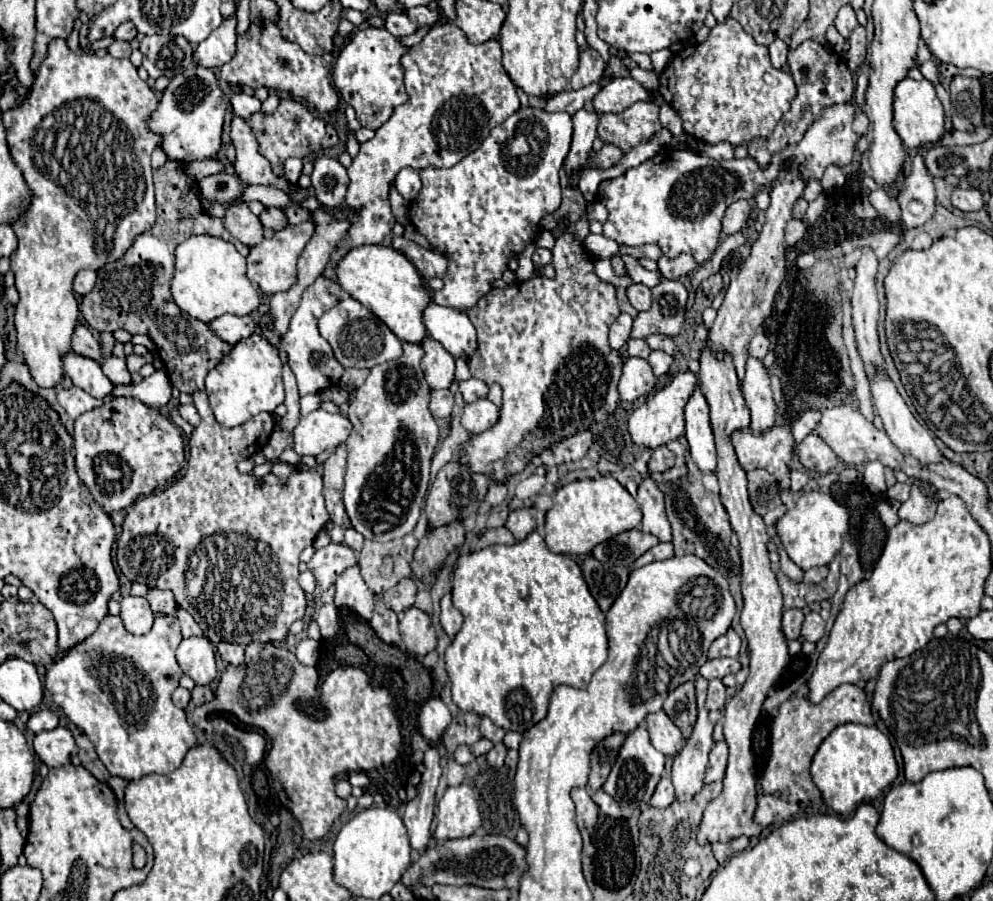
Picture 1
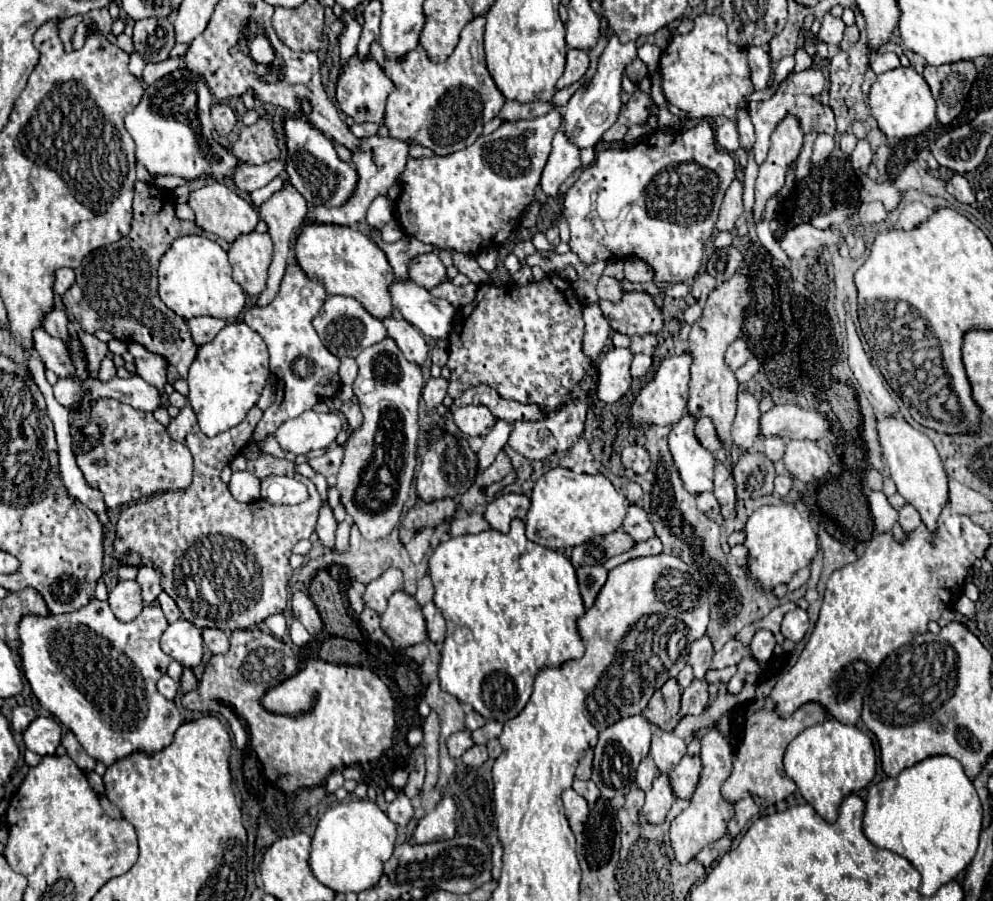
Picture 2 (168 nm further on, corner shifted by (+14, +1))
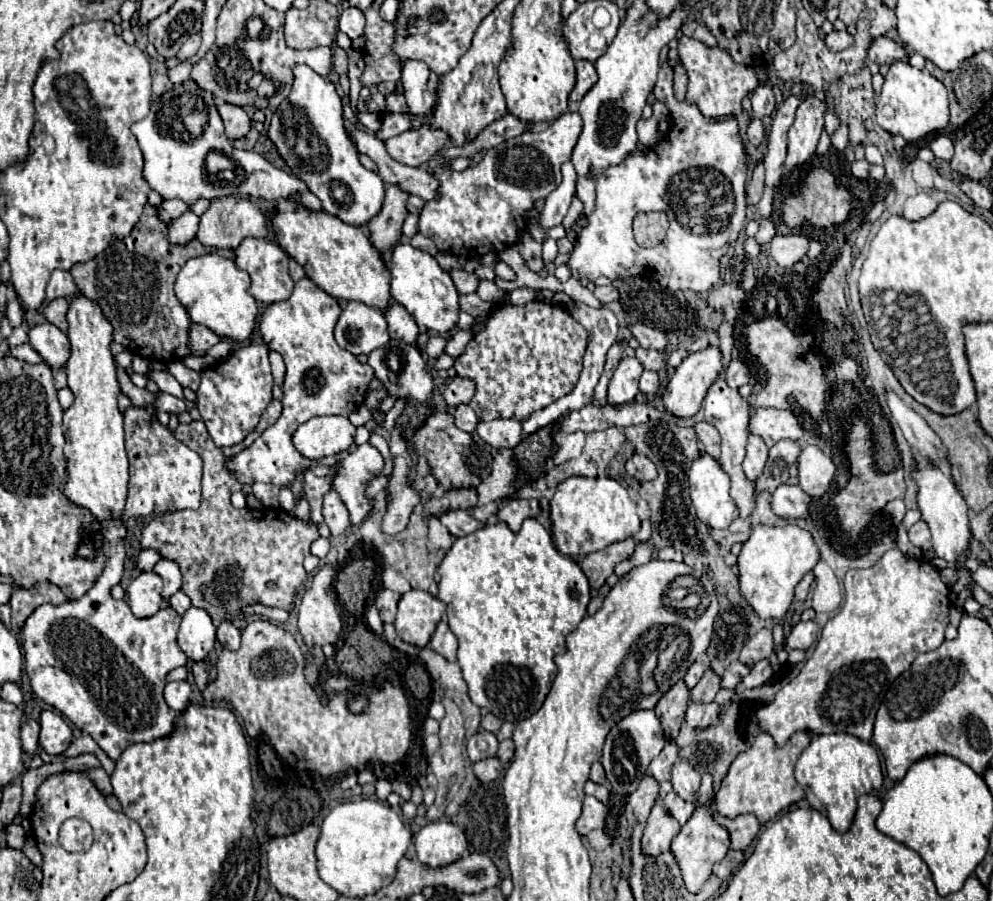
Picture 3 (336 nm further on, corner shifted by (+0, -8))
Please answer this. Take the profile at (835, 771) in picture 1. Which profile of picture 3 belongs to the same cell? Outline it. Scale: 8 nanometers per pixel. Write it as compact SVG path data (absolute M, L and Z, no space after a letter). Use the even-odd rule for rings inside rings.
M851 734L813 736L795 764L795 778L803 786L805 798L811 808L819 810L839 834L845 834L849 830L855 816L857 798L861 794L879 790L883 784L881 762L875 746Z

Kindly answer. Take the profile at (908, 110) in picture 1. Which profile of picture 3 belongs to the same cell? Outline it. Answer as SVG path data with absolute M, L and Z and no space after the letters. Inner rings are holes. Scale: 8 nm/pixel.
M895 60L885 76L885 84L883 84L883 90L881 94L877 96L877 122L881 128L885 128L889 134L895 134L895 136L903 136L905 140L919 140L923 138L925 134L929 132L935 132L935 130L941 130L949 124L949 100L947 100L947 90L945 86L935 78L931 76L927 70L917 70L913 66L909 66L907 62L903 60Z

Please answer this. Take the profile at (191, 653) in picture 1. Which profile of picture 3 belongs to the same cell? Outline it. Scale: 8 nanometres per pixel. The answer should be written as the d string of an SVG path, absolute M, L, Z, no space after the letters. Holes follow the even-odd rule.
M191 606L181 620L177 642L191 660L203 660L215 644L215 624L209 612Z

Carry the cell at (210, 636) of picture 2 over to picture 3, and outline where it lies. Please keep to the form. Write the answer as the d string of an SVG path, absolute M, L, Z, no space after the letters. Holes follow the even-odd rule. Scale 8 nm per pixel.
M225 620L217 626L217 640L227 648L227 650L237 650L241 644L241 632L233 622Z

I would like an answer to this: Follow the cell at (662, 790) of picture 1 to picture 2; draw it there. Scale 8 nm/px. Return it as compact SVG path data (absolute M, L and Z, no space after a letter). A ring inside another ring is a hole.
M645 757L639 765L639 771L637 771L637 787L647 793L653 787L655 777L657 777L657 765L653 765L651 757Z

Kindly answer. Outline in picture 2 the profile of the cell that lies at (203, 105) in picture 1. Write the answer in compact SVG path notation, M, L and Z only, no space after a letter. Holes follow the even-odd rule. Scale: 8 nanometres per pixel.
M177 69L175 73L165 75L157 83L149 85L145 89L141 103L125 117L125 127L137 145L137 161L143 163L151 175L179 175L185 179L197 179L201 173L207 173L211 177L231 177L235 185L247 193L265 187L271 179L275 179L285 169L285 165L279 159L267 161L263 165L247 165L237 157L229 157L229 153L211 139L213 123L209 109L211 109L209 89L201 81L201 77L193 77L189 69ZM193 91L197 93L191 95ZM173 99L175 101L179 99L183 103L197 99L195 107L197 107L199 129L191 125L189 117L183 111L179 115L171 113ZM199 137L205 141L205 145L199 143Z

